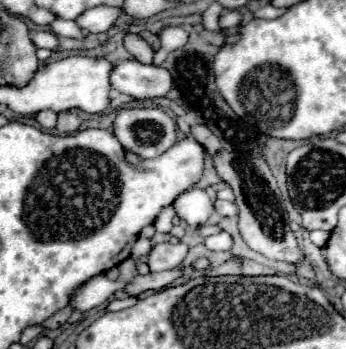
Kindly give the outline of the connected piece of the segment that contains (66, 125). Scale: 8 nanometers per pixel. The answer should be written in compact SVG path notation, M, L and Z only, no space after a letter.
M62 111L60 115L58 115L58 123L56 123L56 129L58 129L58 133L76 133L78 129L80 129L80 117L76 115L76 113L72 113L72 111Z

